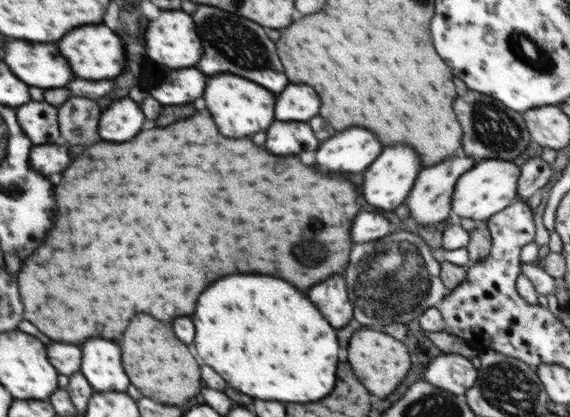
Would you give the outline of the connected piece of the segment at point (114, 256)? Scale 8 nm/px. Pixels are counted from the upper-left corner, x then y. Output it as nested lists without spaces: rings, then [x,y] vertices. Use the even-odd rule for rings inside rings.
[[[201,109],[195,115],[169,127],[141,131],[137,137],[133,137],[133,141],[127,141],[123,145],[97,143],[95,147],[87,147],[69,165],[69,169],[65,169],[56,179],[54,187],[59,215],[55,217],[49,241],[45,241],[33,253],[33,257],[29,257],[29,261],[23,262],[19,273],[19,293],[27,321],[31,321],[41,333],[49,335],[51,339],[71,343],[83,343],[87,337],[119,339],[135,313],[149,313],[159,321],[173,321],[179,315],[193,313],[199,293],[209,283],[225,275],[269,273],[271,277],[287,279],[295,287],[317,285],[317,281],[325,281],[335,273],[343,273],[351,251],[351,225],[355,215],[361,211],[361,205],[357,201],[359,193],[351,181],[325,177],[313,167],[303,165],[295,155],[285,161],[285,157],[271,155],[249,139],[227,139],[217,131],[217,125],[213,123],[207,109]],[[149,147],[161,149],[169,161],[177,163],[147,163]],[[109,183],[117,191],[111,191]],[[287,205],[297,207],[297,211],[289,211]],[[311,213],[315,213],[313,231],[309,231]],[[227,261],[231,261],[231,271],[225,267]],[[67,291],[71,291],[69,297],[75,297],[71,309],[67,307]]]

